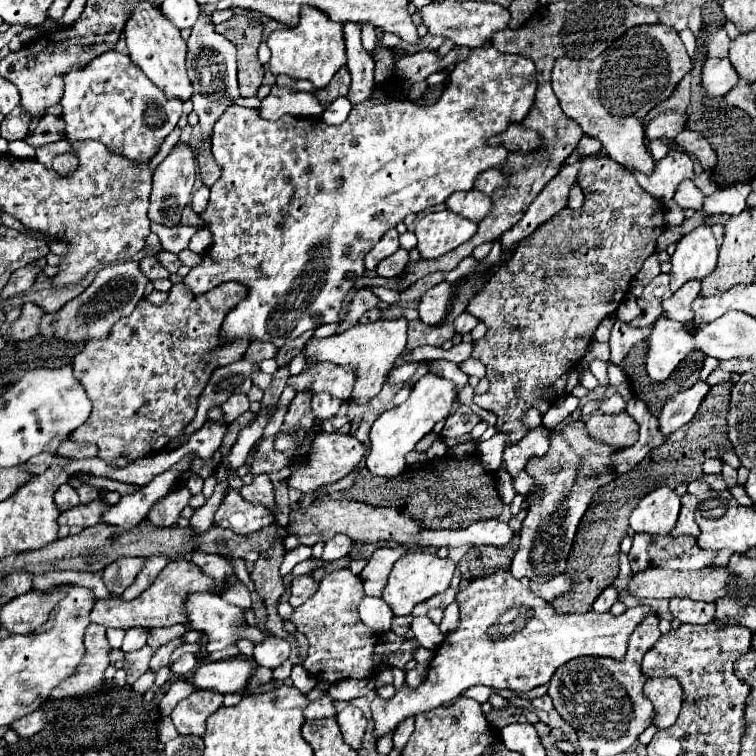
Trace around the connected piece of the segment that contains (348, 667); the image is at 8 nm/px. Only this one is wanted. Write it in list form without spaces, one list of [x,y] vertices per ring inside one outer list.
[[[340,569],[328,573],[320,581],[318,591],[304,605],[294,609],[290,621],[296,625],[296,631],[306,635],[310,643],[308,657],[302,667],[318,681],[334,683],[340,679],[364,679],[374,673],[372,653],[380,637],[358,617],[358,603],[362,597],[362,579],[350,569]]]

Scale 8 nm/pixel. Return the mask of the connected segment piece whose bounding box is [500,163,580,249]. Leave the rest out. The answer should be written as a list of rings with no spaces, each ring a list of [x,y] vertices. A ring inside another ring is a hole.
[[[564,165],[560,169],[560,173],[542,189],[542,193],[532,201],[532,205],[526,209],[524,217],[510,227],[502,237],[502,249],[508,249],[512,245],[516,245],[520,239],[528,237],[542,221],[548,221],[552,215],[556,215],[560,209],[566,207],[568,203],[568,193],[570,187],[576,185],[576,175],[578,175],[580,165]]]

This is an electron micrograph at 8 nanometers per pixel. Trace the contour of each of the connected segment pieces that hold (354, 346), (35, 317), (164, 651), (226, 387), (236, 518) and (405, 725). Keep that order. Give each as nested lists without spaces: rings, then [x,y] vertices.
[[[380,319],[372,325],[356,325],[354,329],[346,331],[342,335],[332,335],[326,339],[312,337],[304,345],[302,353],[304,353],[306,361],[312,359],[314,363],[332,361],[338,365],[350,365],[356,371],[356,385],[354,385],[352,397],[354,397],[354,401],[364,403],[364,401],[372,399],[374,395],[378,395],[394,359],[406,349],[406,327],[408,327],[406,319],[396,319],[396,321]]]
[[[24,303],[20,317],[14,323],[10,323],[6,337],[10,337],[10,341],[24,341],[24,339],[38,335],[38,323],[40,323],[42,315],[44,315],[44,311],[40,307],[32,305],[32,303]]]
[[[176,637],[176,639],[172,639],[170,643],[162,645],[162,647],[154,653],[154,657],[152,657],[152,661],[150,661],[150,669],[158,671],[160,667],[168,665],[168,663],[170,663],[170,655],[172,655],[172,653],[174,653],[174,649],[176,649],[176,647],[180,647],[182,643],[184,643],[184,639],[182,639],[182,637]]]
[[[240,359],[232,365],[226,365],[226,367],[218,367],[206,389],[202,391],[200,395],[200,403],[198,403],[198,411],[196,411],[196,417],[194,421],[184,429],[182,434],[176,439],[172,440],[167,446],[167,450],[173,450],[178,446],[182,437],[186,433],[192,433],[196,429],[202,427],[202,423],[206,421],[206,411],[214,405],[222,405],[224,401],[228,401],[228,397],[236,395],[236,393],[248,393],[250,387],[252,387],[252,373],[258,369],[258,363],[252,363],[248,359]]]
[[[230,487],[222,499],[222,505],[214,515],[214,523],[240,535],[254,533],[274,523],[274,515],[270,513],[270,509],[260,509],[260,507],[262,505],[250,505],[246,499],[238,497],[236,489]]]
[[[408,717],[406,721],[402,721],[402,725],[396,727],[394,737],[392,737],[392,739],[394,739],[394,747],[392,747],[392,749],[402,751],[402,749],[406,747],[406,741],[410,739],[412,731],[414,731],[414,717]]]

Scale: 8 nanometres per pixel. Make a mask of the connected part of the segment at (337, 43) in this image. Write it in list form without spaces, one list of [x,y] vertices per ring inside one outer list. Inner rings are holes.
[[[310,5],[302,7],[300,23],[296,27],[276,29],[268,37],[268,47],[272,57],[268,61],[268,69],[274,75],[288,75],[292,79],[308,79],[314,87],[324,89],[334,73],[346,65],[346,49],[342,37],[342,25],[330,21],[320,9],[312,9]]]

